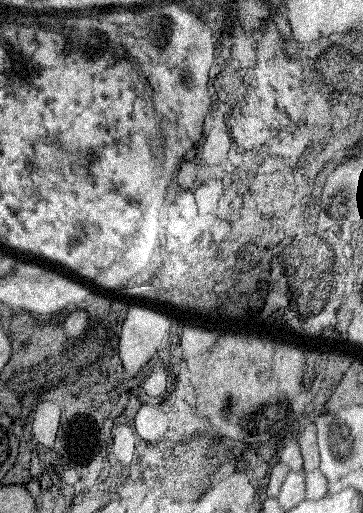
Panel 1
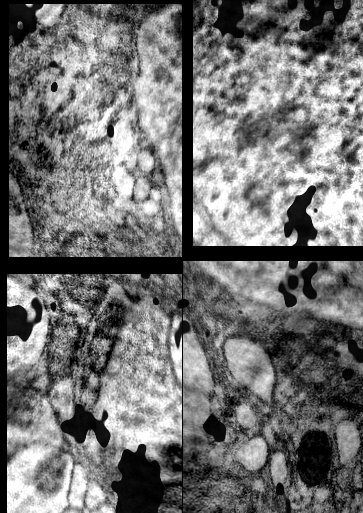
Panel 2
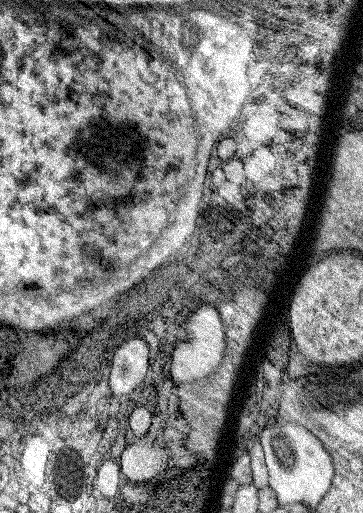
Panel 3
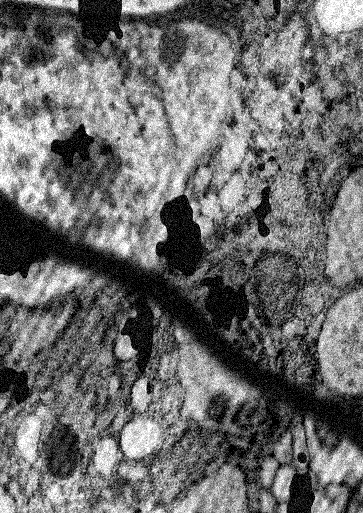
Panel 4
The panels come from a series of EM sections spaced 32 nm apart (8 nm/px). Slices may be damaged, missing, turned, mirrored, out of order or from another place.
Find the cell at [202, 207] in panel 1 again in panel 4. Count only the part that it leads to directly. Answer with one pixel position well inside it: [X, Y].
[233, 193]

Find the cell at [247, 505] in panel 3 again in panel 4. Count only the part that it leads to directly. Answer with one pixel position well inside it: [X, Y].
[285, 480]

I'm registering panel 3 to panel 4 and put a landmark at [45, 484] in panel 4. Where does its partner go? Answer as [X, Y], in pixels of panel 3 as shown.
[55, 507]

